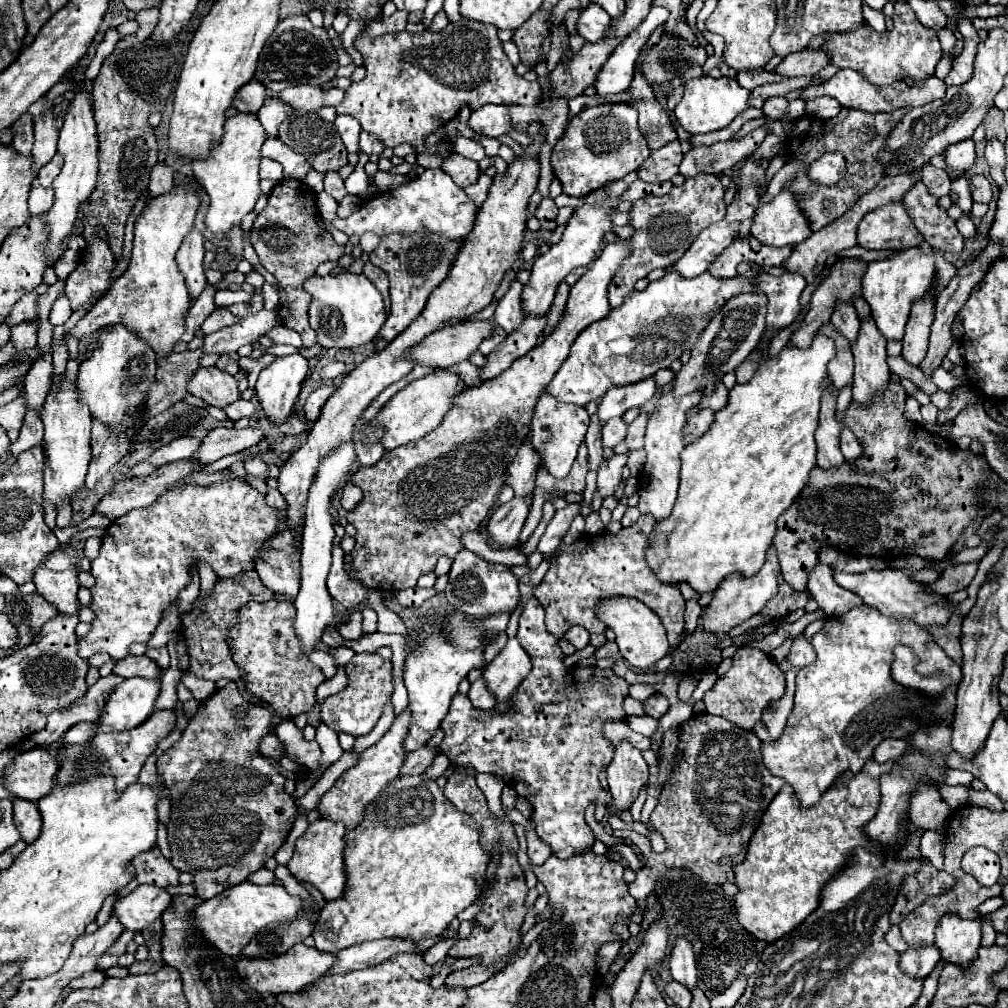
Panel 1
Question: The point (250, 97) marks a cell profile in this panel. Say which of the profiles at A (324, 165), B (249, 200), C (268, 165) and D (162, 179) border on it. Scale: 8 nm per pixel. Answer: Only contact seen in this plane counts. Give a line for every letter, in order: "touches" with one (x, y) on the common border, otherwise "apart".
A: apart
B: touches (248, 112)
C: apart
D: apart

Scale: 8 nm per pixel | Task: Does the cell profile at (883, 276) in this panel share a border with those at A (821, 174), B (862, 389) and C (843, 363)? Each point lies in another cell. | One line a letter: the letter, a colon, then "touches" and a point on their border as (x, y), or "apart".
A: apart
B: touches (878, 328)
C: apart

